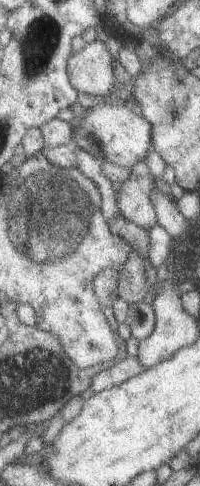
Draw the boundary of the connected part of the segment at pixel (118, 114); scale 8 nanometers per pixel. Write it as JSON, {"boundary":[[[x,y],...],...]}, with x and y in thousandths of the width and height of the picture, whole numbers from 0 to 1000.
{"boundary":[[[590,206],[550,214],[500,212],[440,226],[440,235],[405,247],[405,253],[365,265],[375,300],[445,311],[495,329],[515,325],[525,333],[650,348],[690,331],[720,329],[735,305],[755,296],[770,261],[715,237],[680,237],[650,220]]]}

